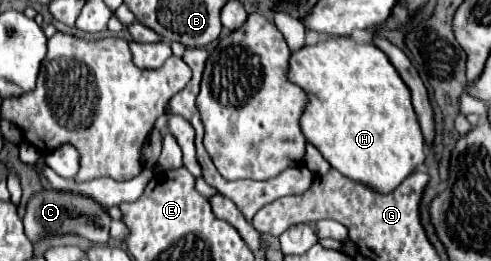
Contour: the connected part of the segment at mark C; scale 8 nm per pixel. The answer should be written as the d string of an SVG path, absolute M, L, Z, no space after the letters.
M42 189L34 193L26 203L24 213L24 231L32 243L40 243L40 239L52 235L80 235L94 245L108 245L110 239L110 215L108 211L94 201L92 197L78 195L72 191L56 191L56 189Z

